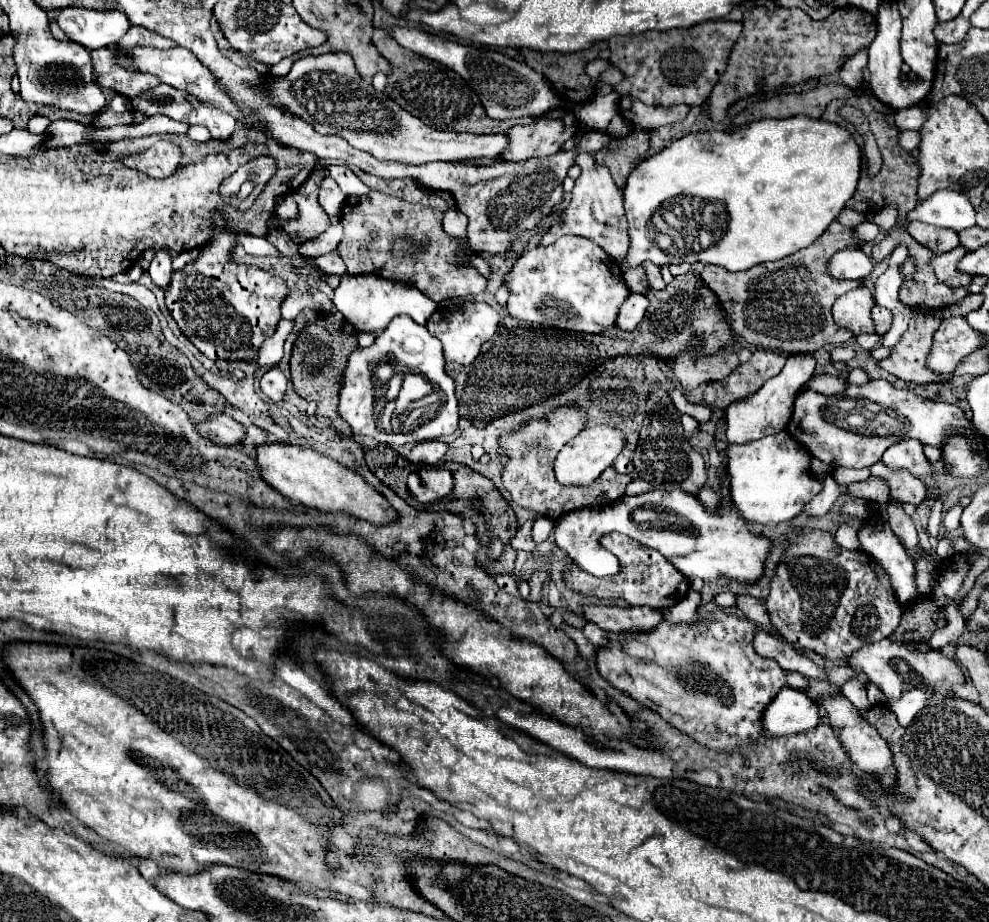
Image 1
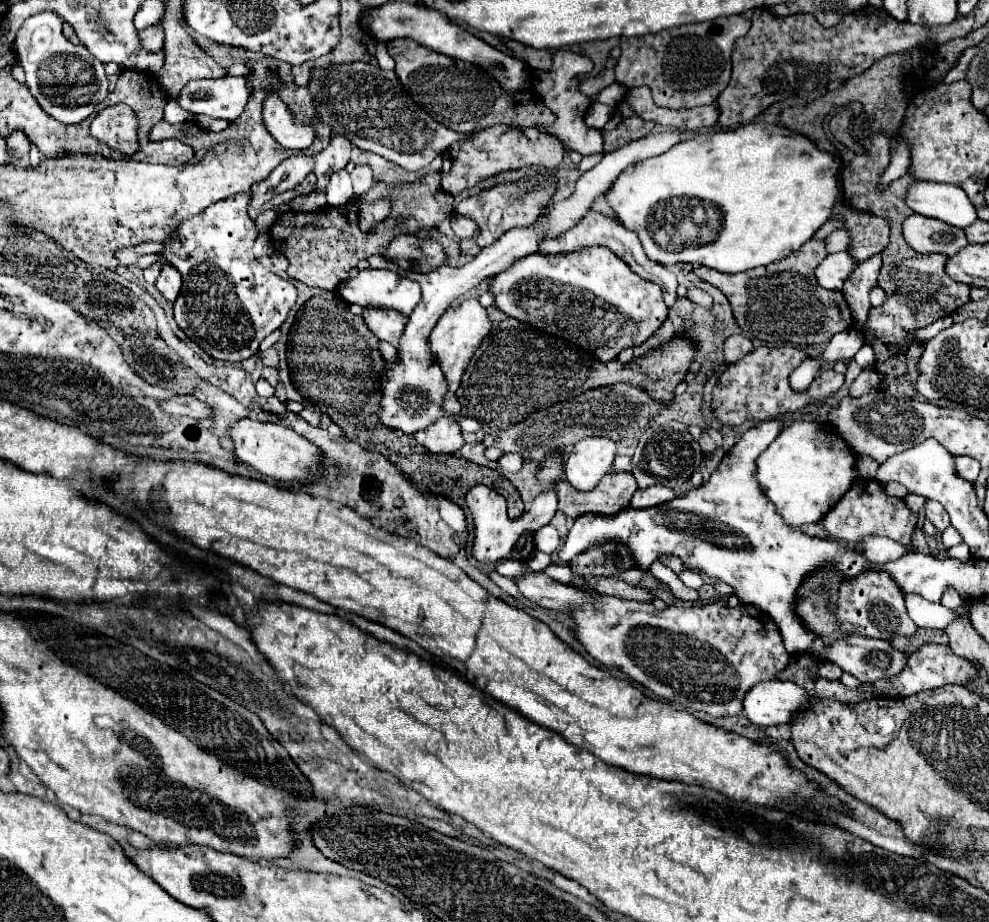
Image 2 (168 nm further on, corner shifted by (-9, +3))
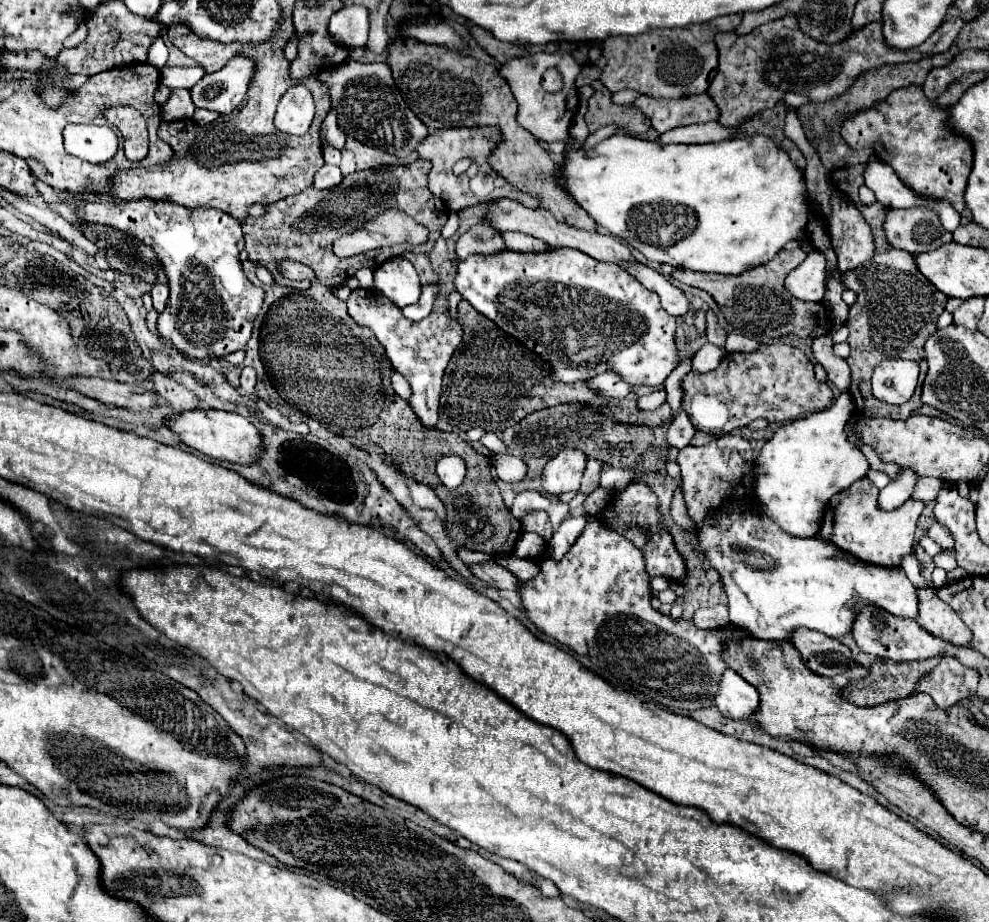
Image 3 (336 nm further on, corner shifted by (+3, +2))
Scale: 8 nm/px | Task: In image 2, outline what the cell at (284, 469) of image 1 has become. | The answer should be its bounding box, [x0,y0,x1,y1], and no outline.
[227,419,321,481]

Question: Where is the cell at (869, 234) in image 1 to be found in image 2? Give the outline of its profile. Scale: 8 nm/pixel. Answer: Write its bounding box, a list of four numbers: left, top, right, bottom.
[825,229,851,253]

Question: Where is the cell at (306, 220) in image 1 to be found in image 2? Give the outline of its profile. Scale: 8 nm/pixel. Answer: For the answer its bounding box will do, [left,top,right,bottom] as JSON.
[309,133,353,189]

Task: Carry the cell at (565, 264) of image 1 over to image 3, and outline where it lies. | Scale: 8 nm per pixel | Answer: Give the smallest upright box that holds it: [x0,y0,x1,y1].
[455,248,677,386]

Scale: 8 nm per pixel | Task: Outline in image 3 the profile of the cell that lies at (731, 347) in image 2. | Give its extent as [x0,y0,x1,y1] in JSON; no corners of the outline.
[706,310,727,348]

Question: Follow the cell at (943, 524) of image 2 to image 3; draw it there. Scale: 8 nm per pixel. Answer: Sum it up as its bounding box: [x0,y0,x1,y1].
[927,524,953,548]

